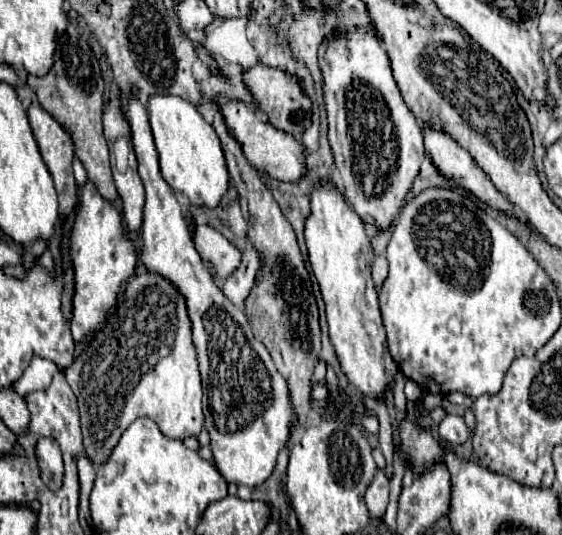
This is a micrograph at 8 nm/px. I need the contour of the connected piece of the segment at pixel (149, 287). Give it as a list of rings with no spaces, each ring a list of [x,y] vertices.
[[[143,272],[127,282],[125,302],[65,370],[65,378],[77,396],[83,446],[95,468],[109,460],[121,434],[141,416],[157,422],[159,430],[175,440],[197,436],[203,428],[203,390],[185,298],[159,274]]]

